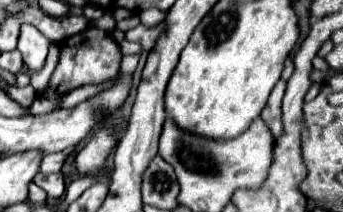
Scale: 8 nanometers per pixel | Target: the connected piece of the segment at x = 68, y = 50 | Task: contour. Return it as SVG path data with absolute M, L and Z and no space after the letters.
M90 26L84 32L74 34L72 38L66 38L64 42L60 42L60 48L62 48L60 62L52 74L50 86L44 92L44 96L48 96L48 98L62 96L62 94L66 94L74 88L80 88L84 84L106 82L118 74L118 64L120 64L122 54L120 54L120 46L114 42L114 38L110 38L110 32Z

